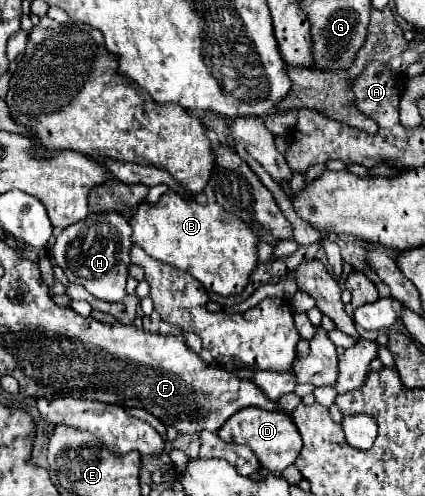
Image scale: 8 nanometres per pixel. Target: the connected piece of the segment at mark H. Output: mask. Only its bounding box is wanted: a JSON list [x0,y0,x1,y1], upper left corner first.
[50,212,132,302]

